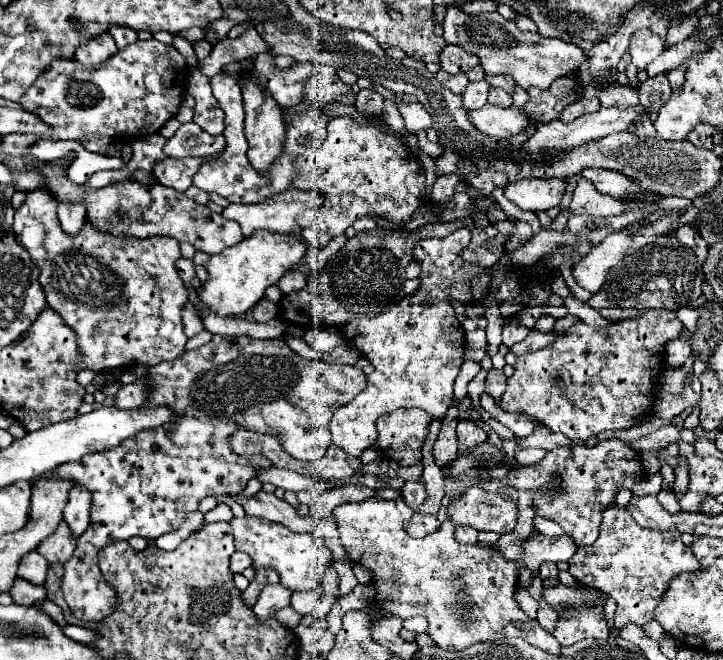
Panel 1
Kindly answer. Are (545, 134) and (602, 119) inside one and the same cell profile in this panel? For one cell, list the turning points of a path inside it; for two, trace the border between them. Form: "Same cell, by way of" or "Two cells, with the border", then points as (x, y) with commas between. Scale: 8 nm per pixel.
Same cell, by way of (573, 127)

